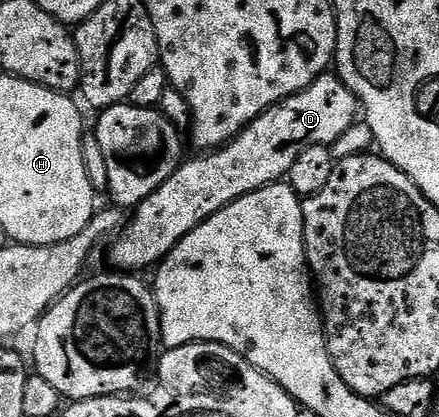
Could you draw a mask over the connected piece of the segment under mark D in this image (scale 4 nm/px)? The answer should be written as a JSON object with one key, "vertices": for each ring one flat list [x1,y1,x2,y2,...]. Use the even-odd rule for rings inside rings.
{"vertices":[[327,73,317,79,310,87,305,87,300,93,282,99,274,107,268,108,262,115,257,115,242,132,216,151,195,154,195,159,187,158,178,164,178,168,152,193,145,201,133,208,131,217,122,230,114,236,110,247,111,268,122,273,142,273,145,267,157,268,166,258,166,254,178,244,181,239,188,237,192,229,196,229,208,217,212,217,220,209,224,209,232,201,252,193,256,189,277,183,289,176,292,165,296,165,296,157,304,153,304,149,312,149,312,145,324,145,328,148,335,146,337,139,342,139,350,131,350,126,360,119,360,104,354,95,339,79,337,74]]}

